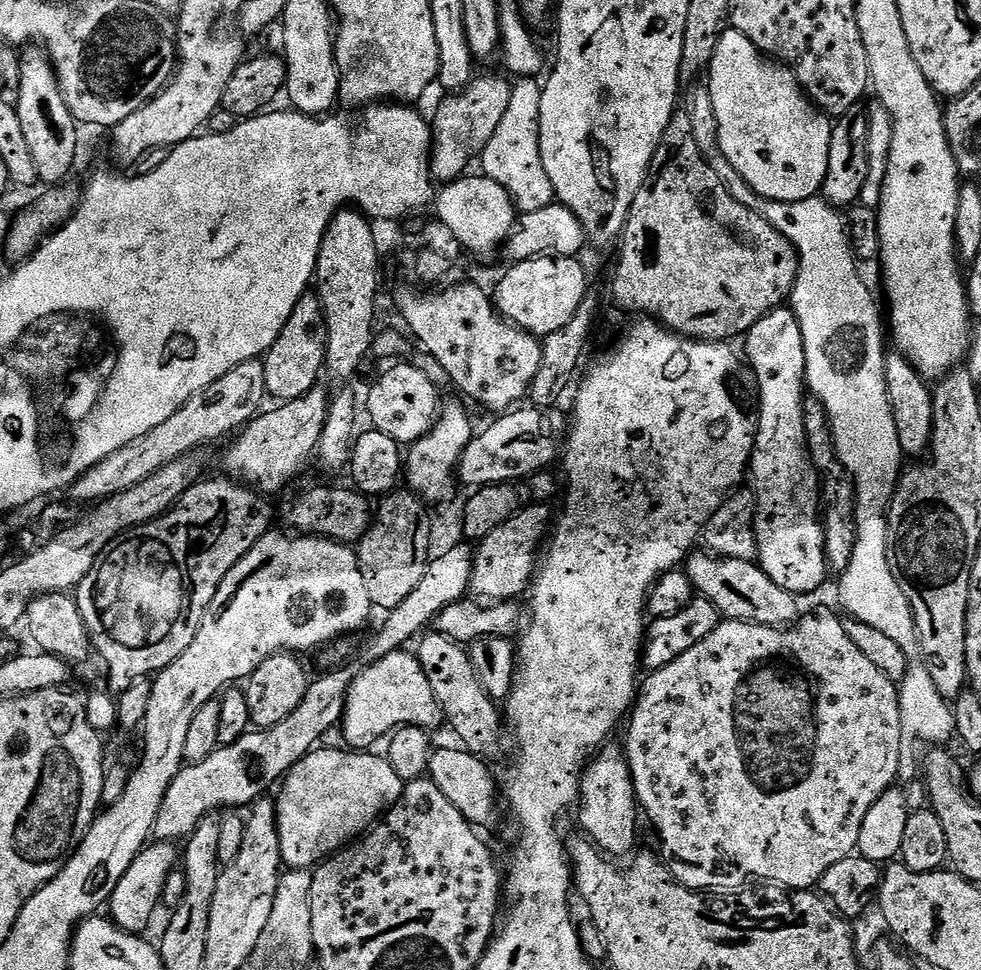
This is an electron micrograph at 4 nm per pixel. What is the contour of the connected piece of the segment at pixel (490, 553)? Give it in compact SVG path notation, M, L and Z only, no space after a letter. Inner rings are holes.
M532 502L521 507L498 530L490 530L484 540L479 541L472 557L472 582L470 592L473 597L484 602L512 602L529 591L532 577L538 567L538 557L550 536L549 505Z

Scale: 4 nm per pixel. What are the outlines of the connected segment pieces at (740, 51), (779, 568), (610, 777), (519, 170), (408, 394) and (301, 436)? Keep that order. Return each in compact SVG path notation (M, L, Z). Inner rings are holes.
M729 27L718 42L718 50L714 50L714 58L708 63L706 69L706 87L710 98L714 102L714 115L718 118L718 152L728 159L727 167L731 171L740 175L750 188L753 188L759 196L767 200L777 200L778 202L802 202L803 200L813 199L823 189L824 179L826 178L826 170L830 162L830 138L834 127L833 121L829 119L825 113L821 112L811 100L808 99L800 83L796 81L796 75L792 69L765 56L759 52L754 46L754 42L750 42L750 38L746 38L746 34L742 34L739 30Z
M781 306L767 312L752 329L746 334L748 340L748 360L752 363L752 372L756 375L756 384L760 387L760 416L756 420L756 445L752 447L752 462L750 465L750 480L756 483L755 503L755 519L752 522L753 534L756 536L756 557L760 568L774 582L778 582L778 586L782 586L782 590L790 590L794 594L800 592L816 592L824 584L824 579L830 576L828 559L824 553L824 525L822 523L822 477L816 471L816 463L812 461L812 455L808 453L808 440L804 436L804 402L806 399L806 377L804 367L806 366L806 354L804 353L804 339L802 338L802 330L795 312L791 307Z
M609 742L588 761L588 767L580 778L580 828L585 837L591 840L605 857L620 858L616 856L631 857L637 851L636 845L636 812L638 816L638 805L636 803L636 791L632 785L632 775L628 769L628 757L625 749L620 748L615 742Z
M516 80L512 85L510 106L506 106L506 114L502 122L498 122L498 130L484 147L482 161L484 172L489 181L506 190L513 205L520 212L542 210L553 203L554 193L550 177L546 174L546 166L542 166L540 153L540 111L542 110L542 84L536 80Z
M396 362L391 366L389 372L373 382L368 392L368 416L373 429L389 435L401 446L411 446L435 426L442 407L441 393L410 362Z
M320 386L311 388L302 398L285 400L279 406L272 406L276 408L269 412L261 411L249 420L231 441L233 444L224 456L224 468L228 471L225 473L261 494L282 491L303 470L308 459L317 455L330 403L329 393L322 389Z

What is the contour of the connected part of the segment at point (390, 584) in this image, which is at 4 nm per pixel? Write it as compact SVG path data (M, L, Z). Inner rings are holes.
M411 490L400 491L393 491L387 498L379 501L380 508L378 504L372 524L358 545L362 578L366 578L366 591L369 592L372 603L377 609L391 610L402 602L406 602L406 597L414 591L414 586L418 586L418 582L422 582L422 574L426 574L426 566L429 562L431 534L429 509L424 500L415 492Z

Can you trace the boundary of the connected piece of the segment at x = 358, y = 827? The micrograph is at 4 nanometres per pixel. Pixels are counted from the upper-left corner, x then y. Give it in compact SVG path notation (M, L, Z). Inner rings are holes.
M324 747L306 753L290 769L279 785L280 797L274 800L280 859L289 869L315 869L341 848L363 837L400 801L406 783L394 774L394 766L383 755Z

